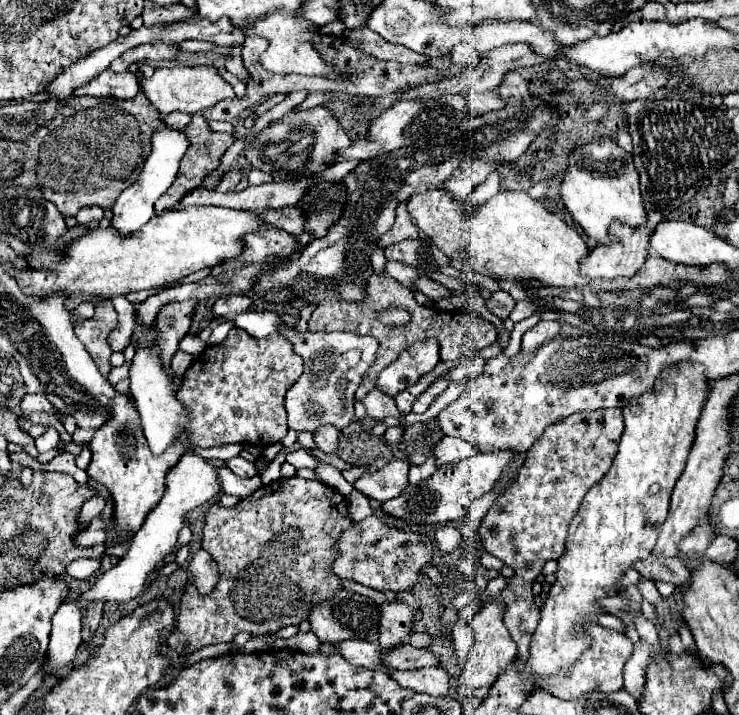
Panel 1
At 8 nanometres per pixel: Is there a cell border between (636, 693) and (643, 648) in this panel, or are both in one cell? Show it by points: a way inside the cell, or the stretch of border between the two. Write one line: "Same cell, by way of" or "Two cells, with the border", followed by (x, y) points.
Same cell, by way of (634, 683)

